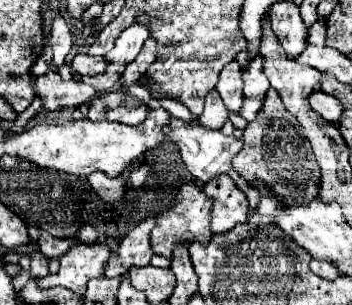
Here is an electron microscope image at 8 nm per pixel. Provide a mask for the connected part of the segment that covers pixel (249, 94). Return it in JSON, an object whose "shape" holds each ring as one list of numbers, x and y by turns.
{"shape":[[262,57,250,61,248,69,242,71,242,79,244,79,244,105,240,109,240,115,246,121,254,121,264,105,264,97,270,87,266,75,262,73]]}

